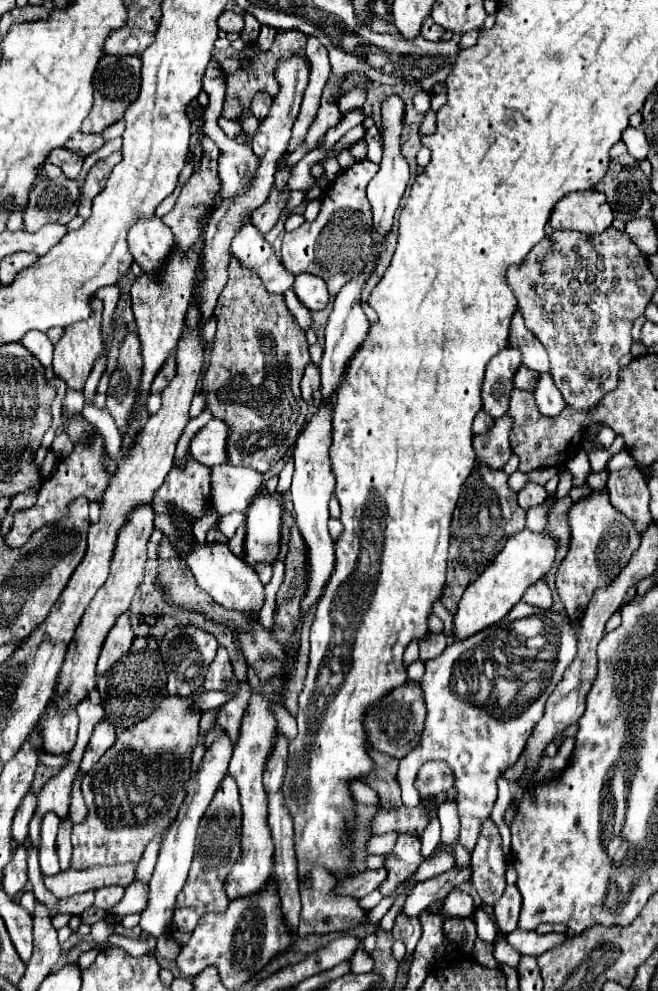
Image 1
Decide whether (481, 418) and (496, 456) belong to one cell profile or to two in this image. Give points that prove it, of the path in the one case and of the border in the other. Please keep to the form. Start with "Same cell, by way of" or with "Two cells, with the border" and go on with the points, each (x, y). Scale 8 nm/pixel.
Two cells, with the border (474, 435), (486, 434), (493, 427), (494, 421)

